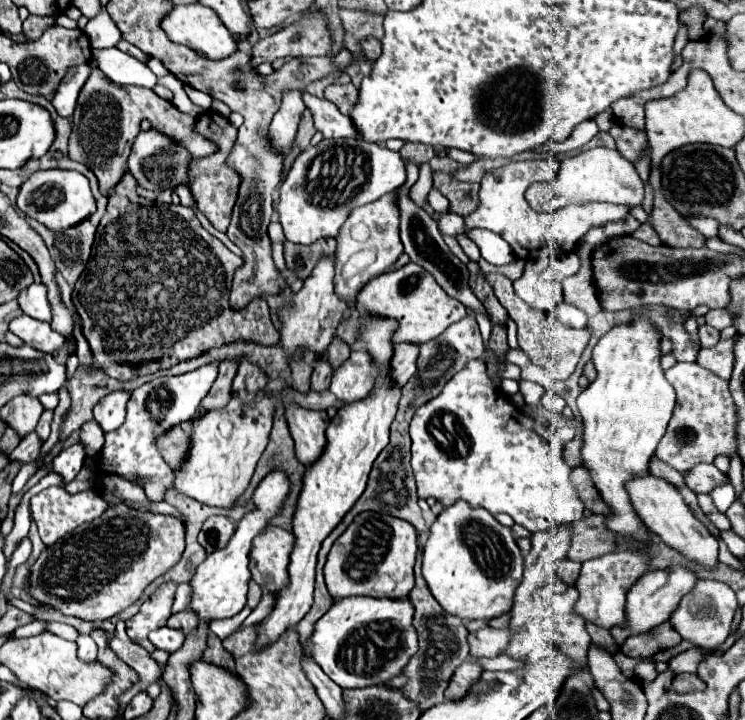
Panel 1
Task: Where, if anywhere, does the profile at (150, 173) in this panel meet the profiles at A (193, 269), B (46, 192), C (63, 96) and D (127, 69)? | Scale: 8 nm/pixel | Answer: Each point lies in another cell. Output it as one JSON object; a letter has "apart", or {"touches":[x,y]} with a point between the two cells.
{"A":{"touches":[133,176]},"B":"apart","C":"apart","D":"apart"}

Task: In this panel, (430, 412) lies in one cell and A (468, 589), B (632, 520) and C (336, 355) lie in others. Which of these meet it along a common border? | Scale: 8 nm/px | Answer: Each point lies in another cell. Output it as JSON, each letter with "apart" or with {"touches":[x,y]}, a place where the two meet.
{"A":{"touches":[470,506]},"B":{"touches":[587,468]},"C":"apart"}

